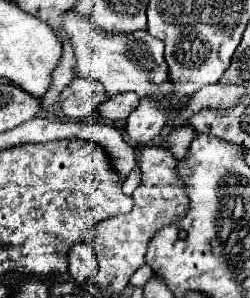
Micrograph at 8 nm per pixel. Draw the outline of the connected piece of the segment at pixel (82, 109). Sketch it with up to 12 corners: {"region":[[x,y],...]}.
{"region":[[77,77],[61,91],[65,117],[91,115],[107,95],[101,83]]}

